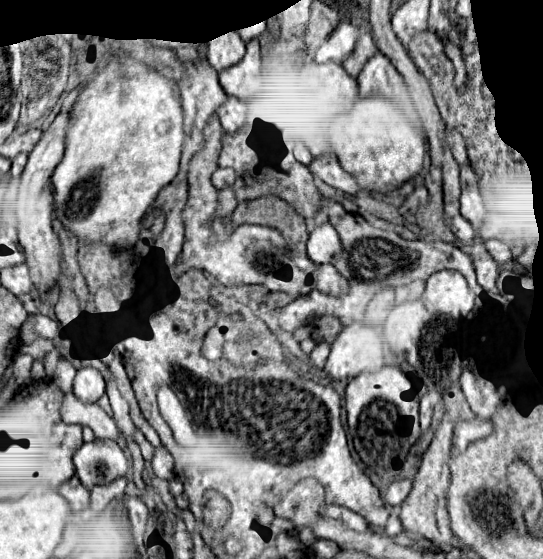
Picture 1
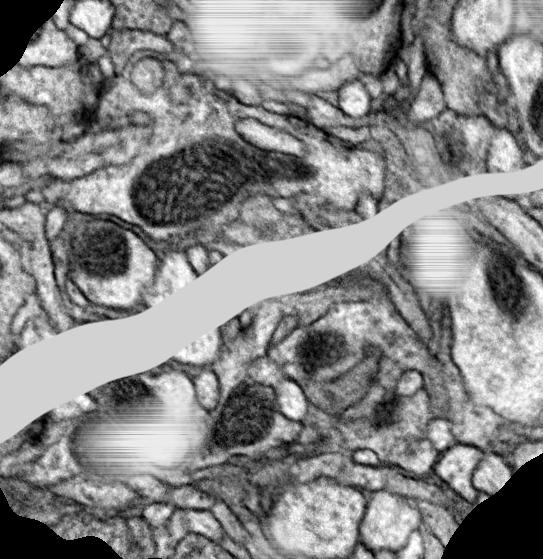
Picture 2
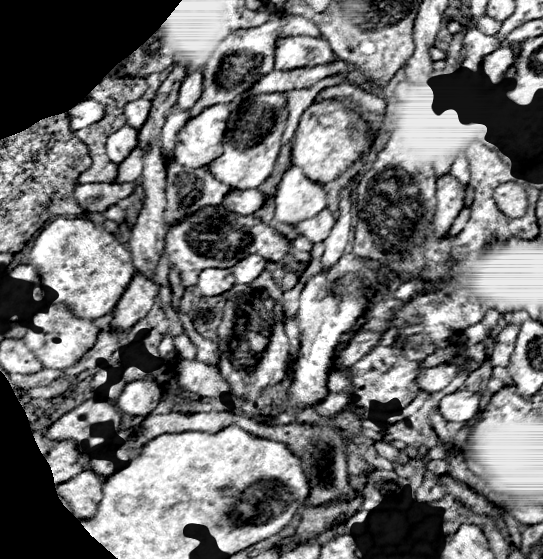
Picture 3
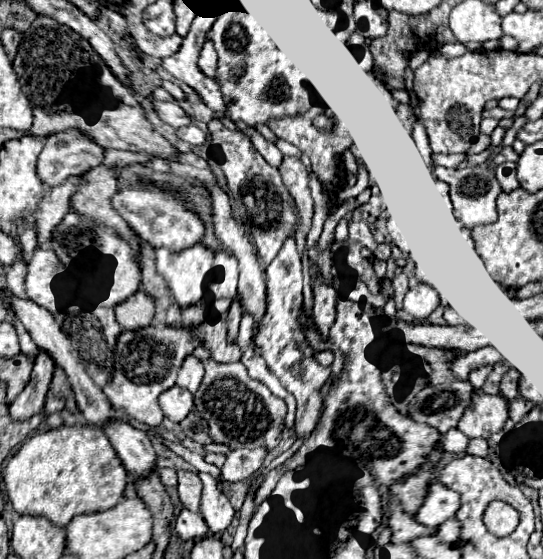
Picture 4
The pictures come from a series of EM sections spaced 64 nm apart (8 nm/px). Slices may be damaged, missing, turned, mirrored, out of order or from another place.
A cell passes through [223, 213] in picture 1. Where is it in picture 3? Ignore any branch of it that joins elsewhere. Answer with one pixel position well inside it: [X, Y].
[207, 349]

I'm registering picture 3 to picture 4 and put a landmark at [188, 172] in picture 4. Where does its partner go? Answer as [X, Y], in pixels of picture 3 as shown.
[366, 122]

